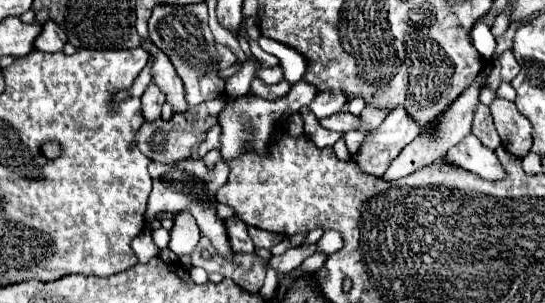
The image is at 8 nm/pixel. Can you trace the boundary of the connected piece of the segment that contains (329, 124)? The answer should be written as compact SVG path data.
M337 112L329 118L323 118L321 120L321 126L327 128L327 130L337 130L337 132L347 132L347 130L359 130L363 134L369 134L363 126L361 126L361 120L359 116L353 116L349 112Z

